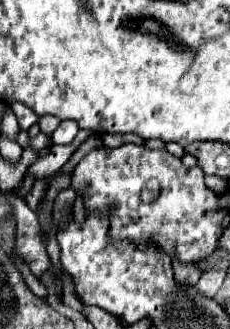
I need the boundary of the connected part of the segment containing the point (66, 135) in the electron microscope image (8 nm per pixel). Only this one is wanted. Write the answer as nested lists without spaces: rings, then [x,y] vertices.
[[[61,120],[61,124],[59,124],[57,130],[53,132],[53,144],[69,144],[69,142],[75,138],[77,132],[79,132],[77,122]]]

